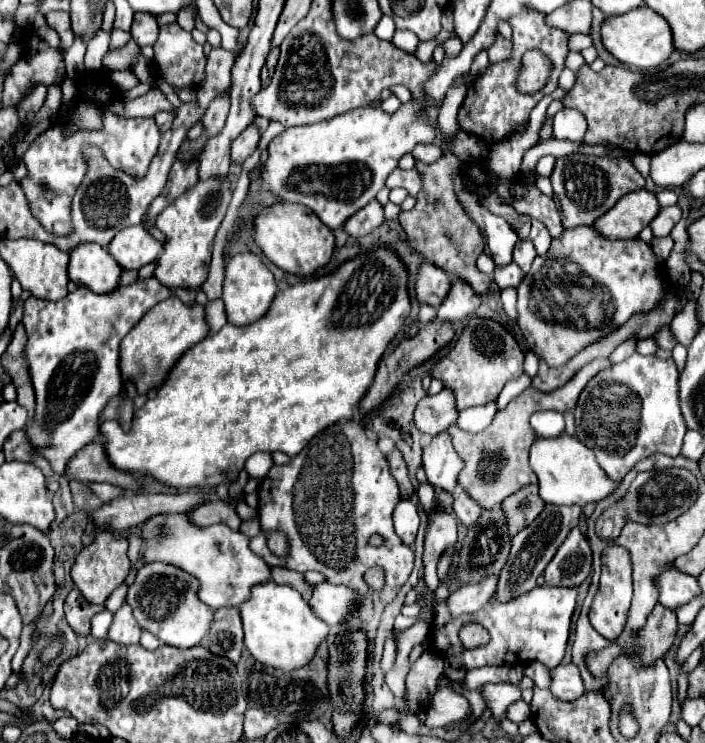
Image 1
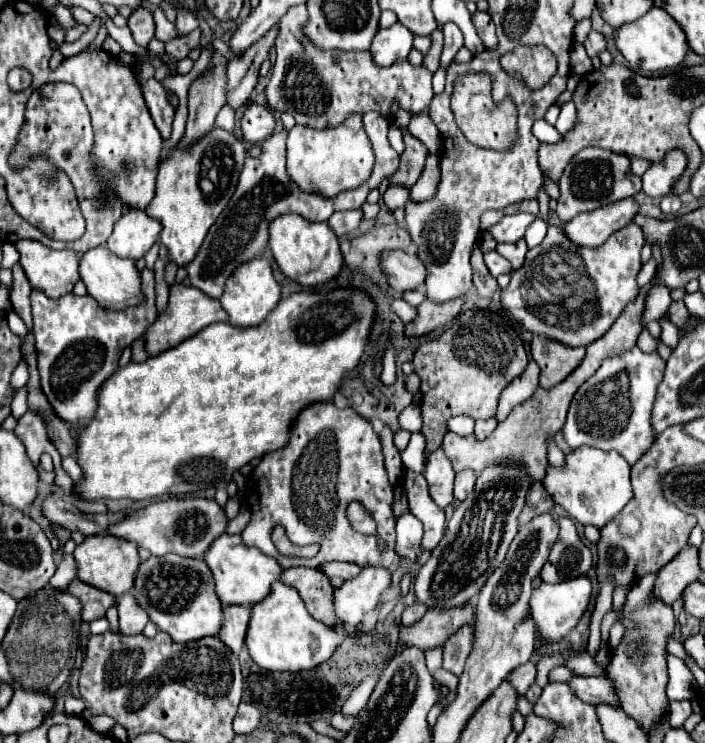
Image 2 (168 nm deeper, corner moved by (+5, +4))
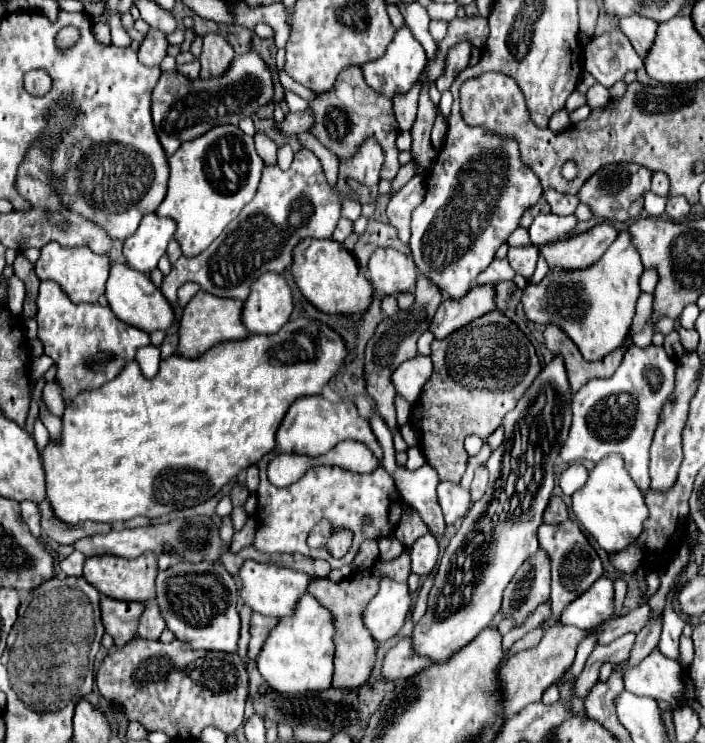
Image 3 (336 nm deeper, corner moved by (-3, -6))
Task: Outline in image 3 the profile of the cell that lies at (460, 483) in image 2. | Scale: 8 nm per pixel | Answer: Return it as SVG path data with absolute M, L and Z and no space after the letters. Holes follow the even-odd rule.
M480 465L476 469L476 475L474 475L474 481L472 481L472 487L470 487L472 501L482 499L484 491L486 491L486 485L488 485L488 469L486 469L486 465Z

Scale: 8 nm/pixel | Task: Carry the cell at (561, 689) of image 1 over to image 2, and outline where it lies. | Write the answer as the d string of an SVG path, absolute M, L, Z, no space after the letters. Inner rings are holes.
M574 675L570 681L570 689L574 691L574 695L586 703L616 703L620 705L620 699L614 691L614 683L612 679L604 677L582 677L582 675Z

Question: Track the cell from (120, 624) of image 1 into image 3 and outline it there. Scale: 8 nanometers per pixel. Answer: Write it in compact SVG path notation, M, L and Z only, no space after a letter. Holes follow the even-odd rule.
M156 601L146 603L146 611L140 617L140 627L138 627L138 637L142 639L154 639L158 641L162 631L166 629L166 621L162 619L162 613L158 611Z

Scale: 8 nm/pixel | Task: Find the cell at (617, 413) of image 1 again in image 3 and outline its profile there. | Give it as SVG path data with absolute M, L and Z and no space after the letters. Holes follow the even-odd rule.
M632 345L612 377L592 379L574 395L572 427L566 443L562 445L560 459L564 463L572 463L578 459L598 463L610 453L620 453L632 481L638 485L638 489L642 489L642 493L646 493L650 487L650 443L658 427L662 407L674 391L674 371L676 361L668 357L664 347Z

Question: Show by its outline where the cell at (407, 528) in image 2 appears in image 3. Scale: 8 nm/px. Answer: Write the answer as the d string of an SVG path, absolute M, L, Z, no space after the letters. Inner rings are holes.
M430 533L420 537L410 547L410 557L412 557L412 573L420 577L430 575L438 563L438 539L434 539L434 535Z

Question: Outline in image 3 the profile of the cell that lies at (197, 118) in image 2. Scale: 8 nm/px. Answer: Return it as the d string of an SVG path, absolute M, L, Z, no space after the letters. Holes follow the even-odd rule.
M220 33L204 35L204 49L200 55L200 63L202 63L200 77L202 79L224 73L232 59L234 59L234 49Z

